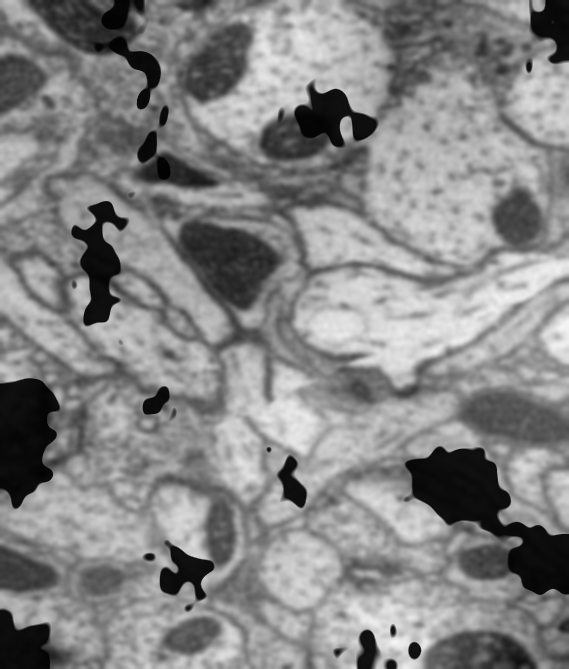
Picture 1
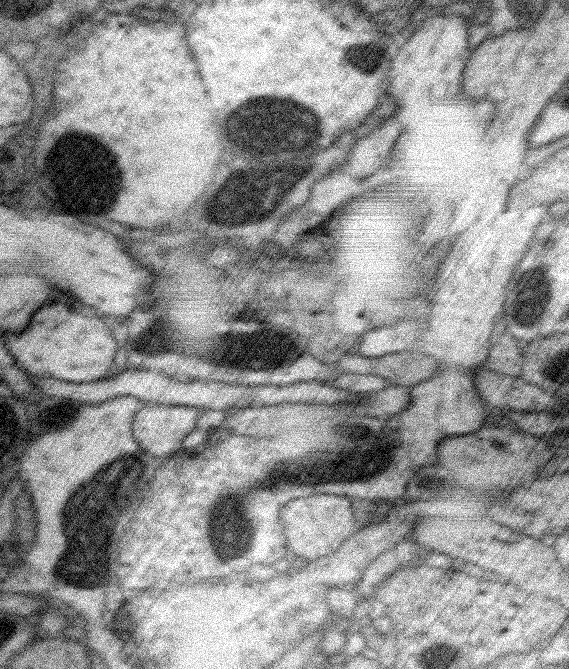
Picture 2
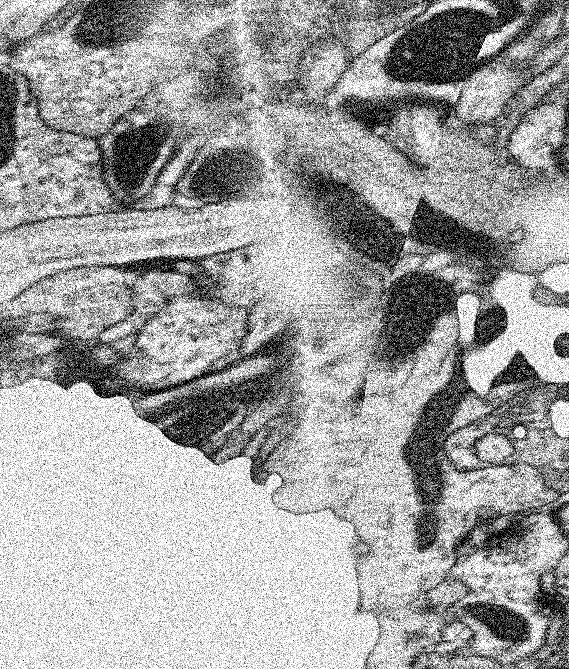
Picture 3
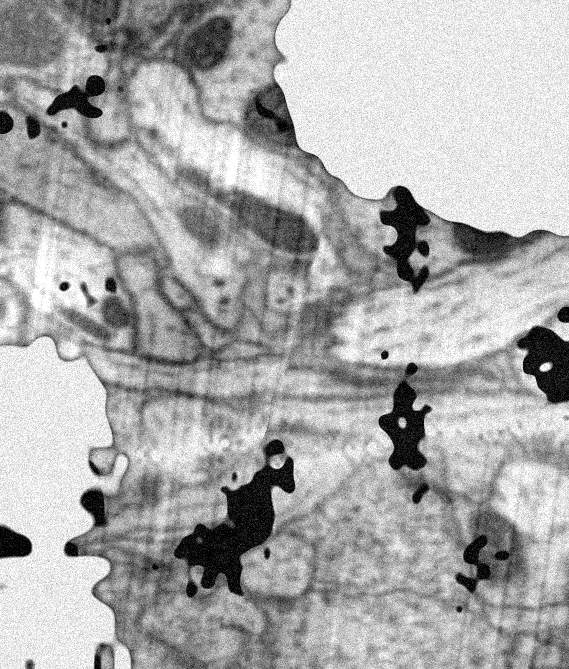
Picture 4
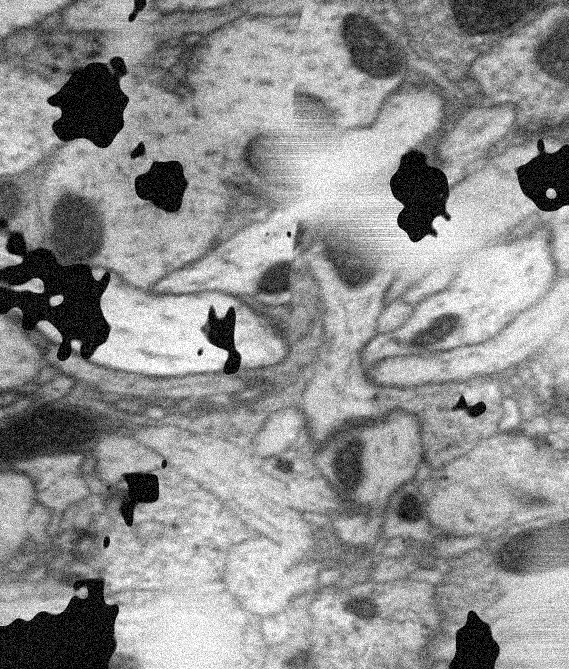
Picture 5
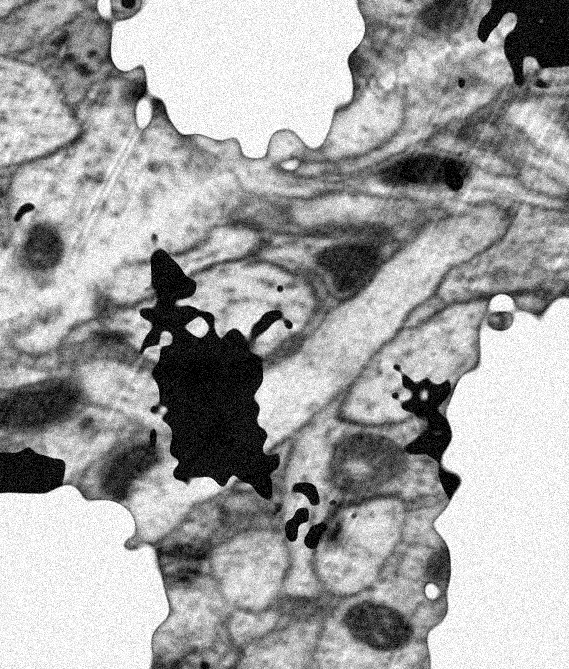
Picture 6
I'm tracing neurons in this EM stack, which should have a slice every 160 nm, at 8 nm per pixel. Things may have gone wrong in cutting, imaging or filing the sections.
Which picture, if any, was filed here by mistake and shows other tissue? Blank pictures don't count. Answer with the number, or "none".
3

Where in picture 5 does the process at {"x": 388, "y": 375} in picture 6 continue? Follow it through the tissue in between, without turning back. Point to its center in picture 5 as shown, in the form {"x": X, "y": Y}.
{"x": 492, "y": 287}

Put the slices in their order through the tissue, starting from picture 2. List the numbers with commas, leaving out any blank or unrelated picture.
2, 4, 5, 1, 6

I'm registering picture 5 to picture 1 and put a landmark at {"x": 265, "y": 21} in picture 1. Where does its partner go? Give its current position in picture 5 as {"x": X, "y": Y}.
{"x": 318, "y": 6}

